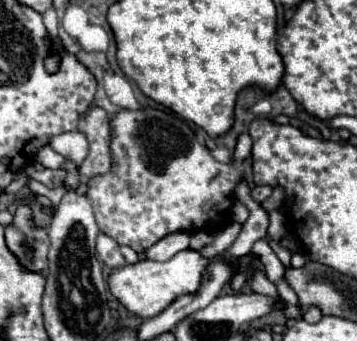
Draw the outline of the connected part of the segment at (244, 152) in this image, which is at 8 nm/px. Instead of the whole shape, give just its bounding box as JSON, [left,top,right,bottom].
[234,134,252,160]

